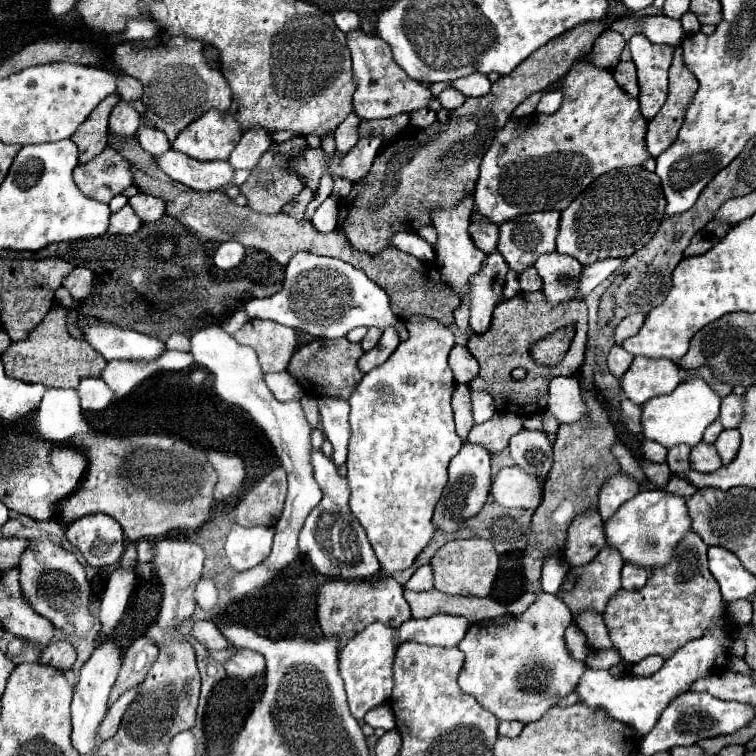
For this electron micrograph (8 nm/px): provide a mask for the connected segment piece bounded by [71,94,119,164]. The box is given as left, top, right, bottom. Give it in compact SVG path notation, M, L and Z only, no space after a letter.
M111 94L89 114L89 118L75 130L71 140L79 148L79 162L85 164L103 152L107 146L107 120L113 106L119 102L117 94Z

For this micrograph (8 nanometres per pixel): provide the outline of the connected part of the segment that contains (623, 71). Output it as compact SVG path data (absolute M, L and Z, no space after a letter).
M619 62L613 68L615 82L633 98L639 96L639 86L637 86L637 74L635 74L635 64L633 62Z

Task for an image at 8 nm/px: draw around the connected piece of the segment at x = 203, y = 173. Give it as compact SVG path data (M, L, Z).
M173 150L159 156L157 164L173 180L201 192L223 190L233 184L233 176L235 176L235 170L231 168L229 162L221 162L221 160L201 162Z

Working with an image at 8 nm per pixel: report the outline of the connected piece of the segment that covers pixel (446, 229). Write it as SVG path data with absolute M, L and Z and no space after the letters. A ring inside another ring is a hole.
M465 196L457 204L457 208L433 212L433 226L437 230L437 244L433 248L435 248L437 264L441 268L441 280L445 280L445 284L453 284L453 290L457 292L457 296L461 296L461 304L455 312L455 324L461 332L469 330L469 300L465 300L465 284L469 284L469 276L473 276L473 272L481 272L481 264L485 264L485 252L481 252L473 244L467 232L471 210L473 210L473 196Z

